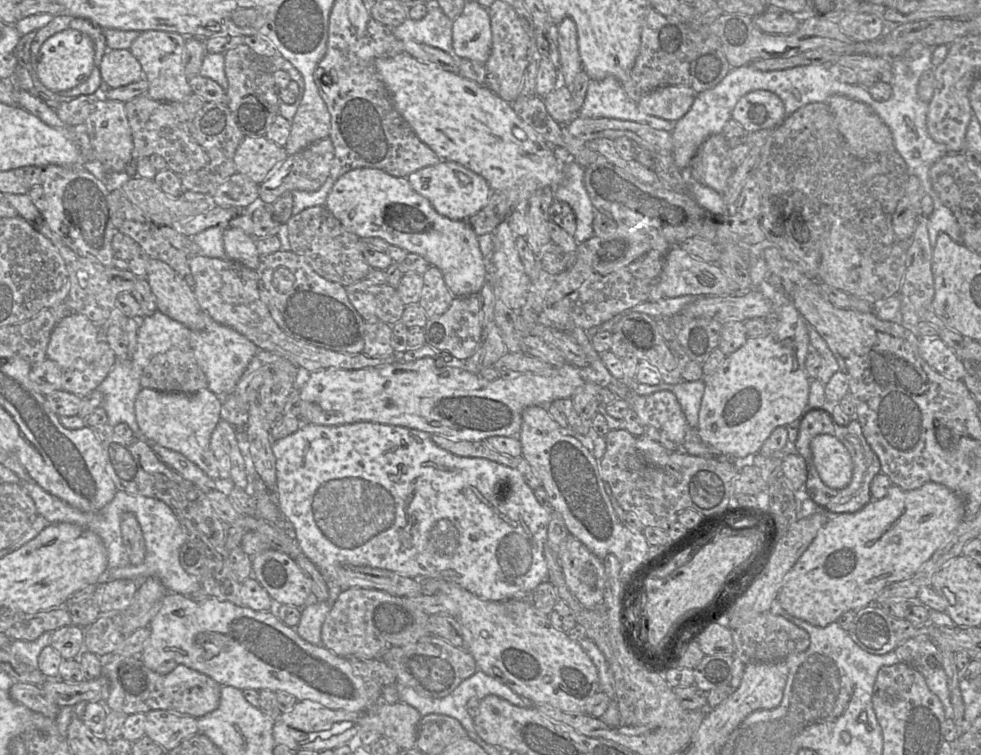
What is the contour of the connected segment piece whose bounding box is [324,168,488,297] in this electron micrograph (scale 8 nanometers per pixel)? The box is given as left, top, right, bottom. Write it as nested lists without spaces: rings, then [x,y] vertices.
[[[357,168],[339,177],[324,205],[350,232],[362,239],[379,237],[408,253],[419,254],[439,268],[455,297],[478,294],[488,280],[488,264],[480,250],[478,238],[467,220],[451,220],[440,215],[430,201],[415,192],[406,177],[394,177],[376,168]]]

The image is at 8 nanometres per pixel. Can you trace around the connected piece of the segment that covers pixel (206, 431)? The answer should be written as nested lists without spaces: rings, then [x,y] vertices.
[[[141,389],[135,400],[135,416],[143,436],[184,455],[212,479],[220,479],[217,459],[210,448],[211,435],[221,419],[223,400],[208,389],[193,394]]]

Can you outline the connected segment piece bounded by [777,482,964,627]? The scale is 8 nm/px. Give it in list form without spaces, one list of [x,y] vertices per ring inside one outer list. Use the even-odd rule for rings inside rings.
[[[927,482],[913,490],[891,485],[882,499],[872,499],[852,513],[827,513],[826,523],[786,575],[777,601],[791,616],[811,625],[824,627],[845,612],[860,609],[873,601],[889,584],[915,574],[959,526],[964,516],[964,501],[943,484]]]

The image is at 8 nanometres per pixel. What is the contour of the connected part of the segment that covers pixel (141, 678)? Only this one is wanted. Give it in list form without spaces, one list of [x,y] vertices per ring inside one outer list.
[[[114,652],[101,658],[101,676],[109,681],[109,696],[103,702],[108,711],[130,715],[152,710],[170,710],[200,718],[219,706],[221,685],[209,676],[185,665],[178,665],[168,674],[159,674],[146,667],[139,657]]]

